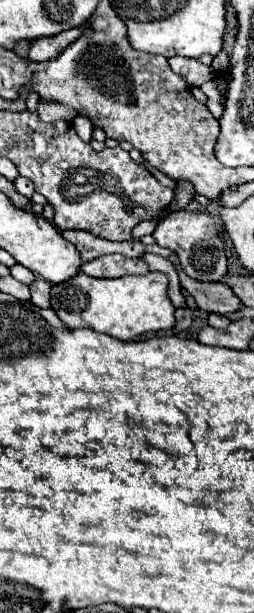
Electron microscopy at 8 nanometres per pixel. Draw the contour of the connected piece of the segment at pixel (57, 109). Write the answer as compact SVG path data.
M39 103L37 113L39 113L41 121L59 121L61 119L61 121L71 123L77 117L75 109L71 109L67 105L55 105L55 103Z

